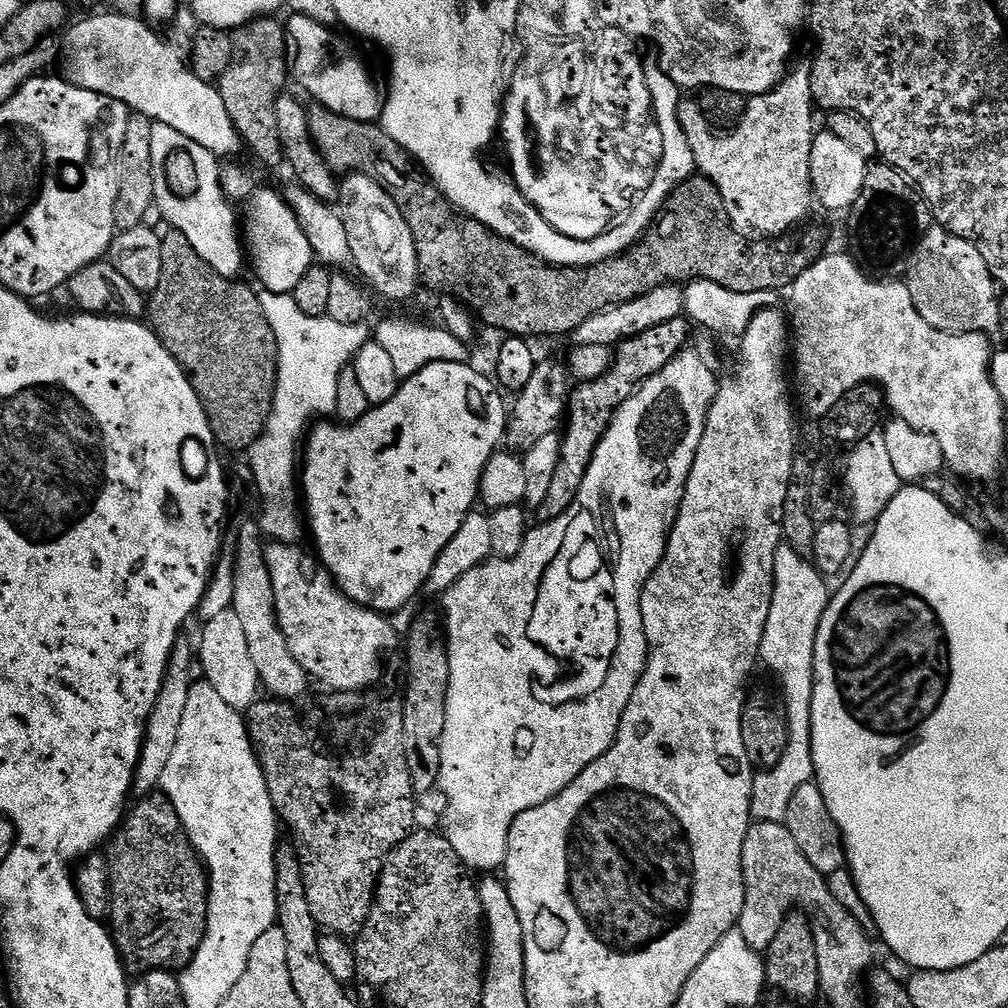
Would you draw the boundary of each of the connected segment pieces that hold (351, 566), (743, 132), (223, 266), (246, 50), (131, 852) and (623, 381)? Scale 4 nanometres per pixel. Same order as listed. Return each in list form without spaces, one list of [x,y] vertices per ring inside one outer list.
[[[434,362],[403,381],[394,398],[390,398],[390,402],[369,407],[368,413],[358,422],[353,424],[320,422],[307,433],[306,455],[302,460],[302,496],[306,501],[310,540],[312,536],[313,542],[316,543],[315,555],[328,569],[328,573],[336,579],[336,585],[351,600],[364,605],[365,608],[372,608],[381,614],[393,614],[392,612],[398,611],[399,608],[406,607],[416,595],[421,595],[440,552],[457,534],[463,520],[477,507],[482,470],[486,462],[490,462],[492,453],[501,447],[506,436],[506,400],[504,404],[505,397],[501,389],[489,377],[488,381],[482,373],[475,372],[472,367],[471,363]]]
[[[790,72],[769,92],[753,96],[745,103],[744,117],[735,128],[724,135],[704,136],[700,144],[694,147],[699,175],[706,177],[716,187],[716,193],[724,204],[728,220],[737,232],[745,234],[757,232],[760,235],[757,237],[760,238],[780,238],[805,223],[803,220],[807,218],[812,204],[814,208],[810,178],[810,150],[814,135],[812,112],[814,113],[814,101],[811,75],[806,72],[804,74]]]
[[[153,123],[148,132],[148,149],[152,159],[154,174],[155,207],[169,220],[175,231],[181,232],[194,246],[194,250],[220,276],[239,277],[239,272],[246,268],[246,248],[242,243],[242,232],[236,229],[236,212],[234,204],[224,196],[219,184],[218,158],[210,150],[198,146],[198,142],[190,142],[186,134],[178,134],[178,130],[170,130],[170,126]]]
[[[276,18],[252,20],[249,24],[235,29],[231,38],[232,61],[218,84],[223,101],[232,104],[232,114],[238,114],[236,104],[240,104],[250,112],[256,112],[256,116],[260,114],[264,118],[270,108],[268,102],[283,94],[288,72],[290,76],[290,45],[285,25],[281,21],[279,24]]]
[[[153,794],[143,797],[139,803],[133,812],[131,809],[125,815],[106,848],[112,869],[110,931],[121,960],[133,973],[183,970],[195,958],[208,931],[208,870],[167,796]]]
[[[677,318],[662,322],[659,326],[650,326],[650,330],[623,340],[621,344],[615,345],[612,365],[606,374],[602,374],[602,378],[577,383],[571,389],[566,423],[562,428],[558,470],[554,470],[554,478],[550,478],[550,490],[539,497],[540,509],[535,518],[537,521],[553,520],[566,514],[566,510],[578,498],[578,490],[582,490],[582,478],[586,476],[596,447],[600,445],[604,431],[612,425],[616,412],[651,376],[658,374],[658,370],[662,370],[689,347],[688,326],[690,324],[687,319]]]

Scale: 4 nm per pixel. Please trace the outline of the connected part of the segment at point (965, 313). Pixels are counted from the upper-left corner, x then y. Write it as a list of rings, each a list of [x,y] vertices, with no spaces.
[[[939,226],[929,227],[908,260],[906,283],[916,313],[939,332],[1000,332],[998,285],[982,254],[966,238]]]

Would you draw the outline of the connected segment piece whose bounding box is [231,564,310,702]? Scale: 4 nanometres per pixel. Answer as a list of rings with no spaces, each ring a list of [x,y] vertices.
[[[263,564],[256,568],[239,569],[235,576],[234,598],[231,609],[241,619],[242,630],[246,635],[246,646],[254,668],[258,670],[260,683],[268,688],[273,697],[285,702],[296,702],[296,699],[307,690],[310,677],[302,666],[290,654],[286,638],[278,626],[276,607],[274,606],[273,587],[270,584],[268,568]]]

